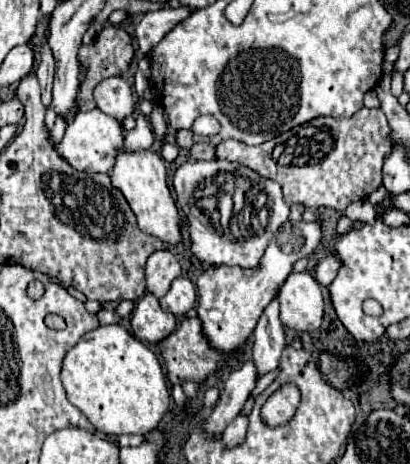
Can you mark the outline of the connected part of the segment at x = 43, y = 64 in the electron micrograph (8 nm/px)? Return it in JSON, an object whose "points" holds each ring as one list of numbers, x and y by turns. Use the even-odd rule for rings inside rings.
{"points":[[48,42,42,44,40,52,38,52,38,66,36,66,36,74,40,80,40,88,42,88,42,104,48,108,52,102,52,78,54,78,54,56,50,52]]}

